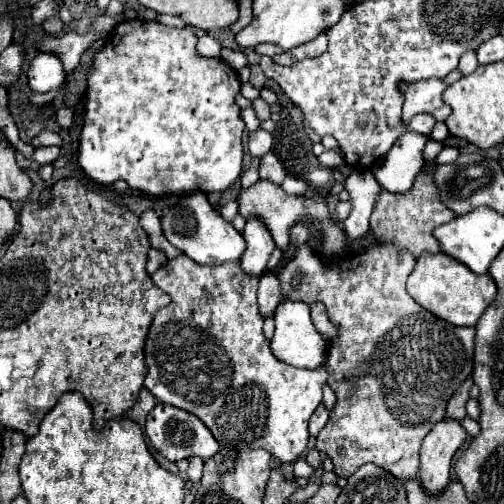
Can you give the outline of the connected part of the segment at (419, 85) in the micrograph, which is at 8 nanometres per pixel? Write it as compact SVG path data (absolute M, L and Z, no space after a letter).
M426 79L416 83L400 83L400 91L404 95L404 119L410 119L418 113L430 113L436 121L446 121L450 115L450 105L444 103L442 91L446 83L440 79Z

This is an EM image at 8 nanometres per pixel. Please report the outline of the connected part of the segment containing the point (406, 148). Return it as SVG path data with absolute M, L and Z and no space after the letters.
M420 133L402 135L392 145L388 155L372 167L372 175L376 177L376 181L386 191L406 193L412 187L414 177L420 171L420 165L424 165L422 151L426 143L428 143L428 135L420 135Z

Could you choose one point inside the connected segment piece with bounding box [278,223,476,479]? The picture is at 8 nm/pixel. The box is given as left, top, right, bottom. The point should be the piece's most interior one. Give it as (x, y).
(394, 366)

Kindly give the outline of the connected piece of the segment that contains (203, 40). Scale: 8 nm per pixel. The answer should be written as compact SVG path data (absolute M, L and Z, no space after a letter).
M202 35L200 39L198 39L198 53L200 55L204 55L204 57L220 57L220 51L222 51L222 45L220 45L220 41L216 41L212 35Z

